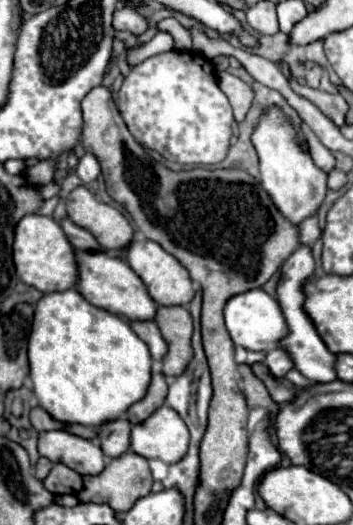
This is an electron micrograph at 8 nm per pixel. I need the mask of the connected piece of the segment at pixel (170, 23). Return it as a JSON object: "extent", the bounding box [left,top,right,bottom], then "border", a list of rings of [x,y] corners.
{"extent":[156,17,192,53],"border":[[[174,17],[158,21],[156,27],[158,27],[158,31],[168,31],[174,37],[174,49],[176,51],[180,51],[180,53],[184,53],[184,51],[190,53],[192,51],[192,37],[190,37],[190,33]]]}

